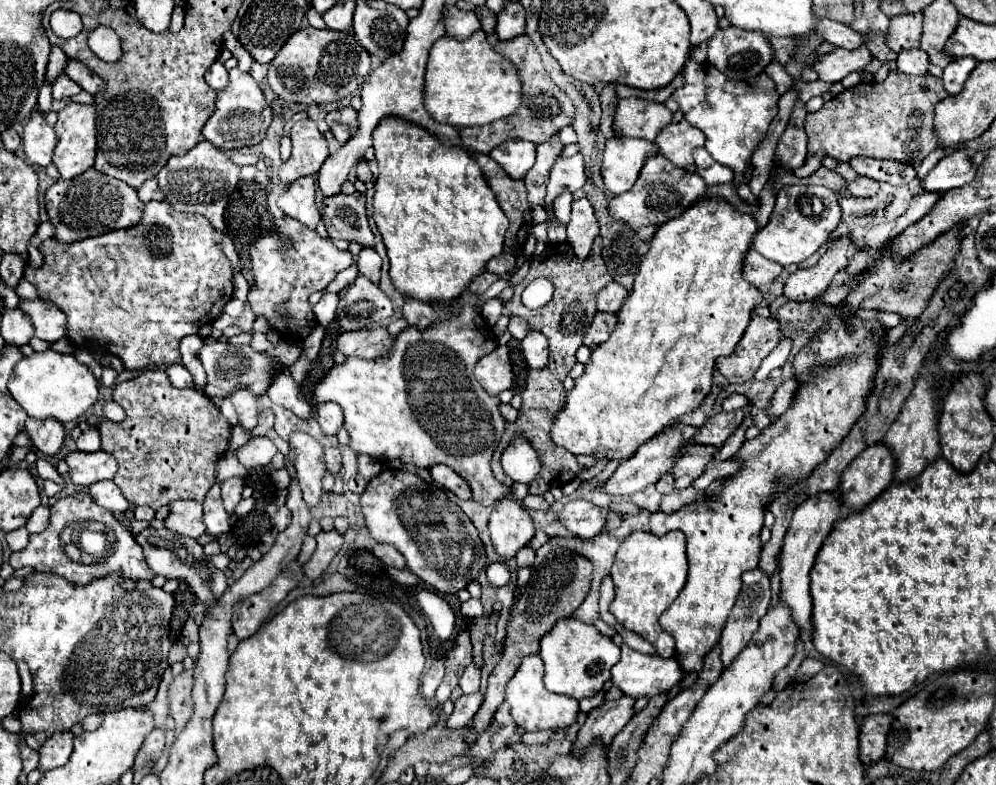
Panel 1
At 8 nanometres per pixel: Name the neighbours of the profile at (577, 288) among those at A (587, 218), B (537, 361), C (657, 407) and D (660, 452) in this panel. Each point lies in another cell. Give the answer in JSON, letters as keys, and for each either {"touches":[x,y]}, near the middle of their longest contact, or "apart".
{"A":{"touches":[576,254]},"B":{"touches":[548,349]},"C":{"touches":[552,422]},"D":"apart"}

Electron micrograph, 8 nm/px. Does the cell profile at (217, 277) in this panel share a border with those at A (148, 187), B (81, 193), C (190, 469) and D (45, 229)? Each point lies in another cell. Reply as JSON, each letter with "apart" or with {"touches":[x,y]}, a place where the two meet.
{"A":{"touches":[154,200]},"B":{"touches":[76,240]},"C":{"touches":[154,367]},"D":{"touches":[45,240]}}

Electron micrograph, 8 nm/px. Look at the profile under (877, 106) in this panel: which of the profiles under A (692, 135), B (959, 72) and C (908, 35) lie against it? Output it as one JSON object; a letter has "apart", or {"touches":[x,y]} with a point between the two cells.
{"A":"apart","B":{"touches":[944,87]},"C":"apart"}

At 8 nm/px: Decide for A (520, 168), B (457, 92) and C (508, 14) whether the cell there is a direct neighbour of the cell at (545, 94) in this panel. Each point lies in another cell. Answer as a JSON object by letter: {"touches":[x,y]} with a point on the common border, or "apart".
{"A":{"touches":[513,139]},"B":{"touches":[520,89]},"C":{"touches":[510,38]}}

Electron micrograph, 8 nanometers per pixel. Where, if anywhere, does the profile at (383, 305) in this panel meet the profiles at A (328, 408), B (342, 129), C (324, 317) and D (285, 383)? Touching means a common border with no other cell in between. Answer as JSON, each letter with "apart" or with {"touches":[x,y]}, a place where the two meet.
{"A":"apart","B":"apart","C":{"touches":[337,307]},"D":"apart"}

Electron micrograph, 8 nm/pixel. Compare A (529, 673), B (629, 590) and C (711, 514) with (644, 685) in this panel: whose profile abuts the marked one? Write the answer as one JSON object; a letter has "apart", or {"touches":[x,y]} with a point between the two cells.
{"A":"apart","B":{"touches":[662,656]},"C":{"touches":[678,663]}}

